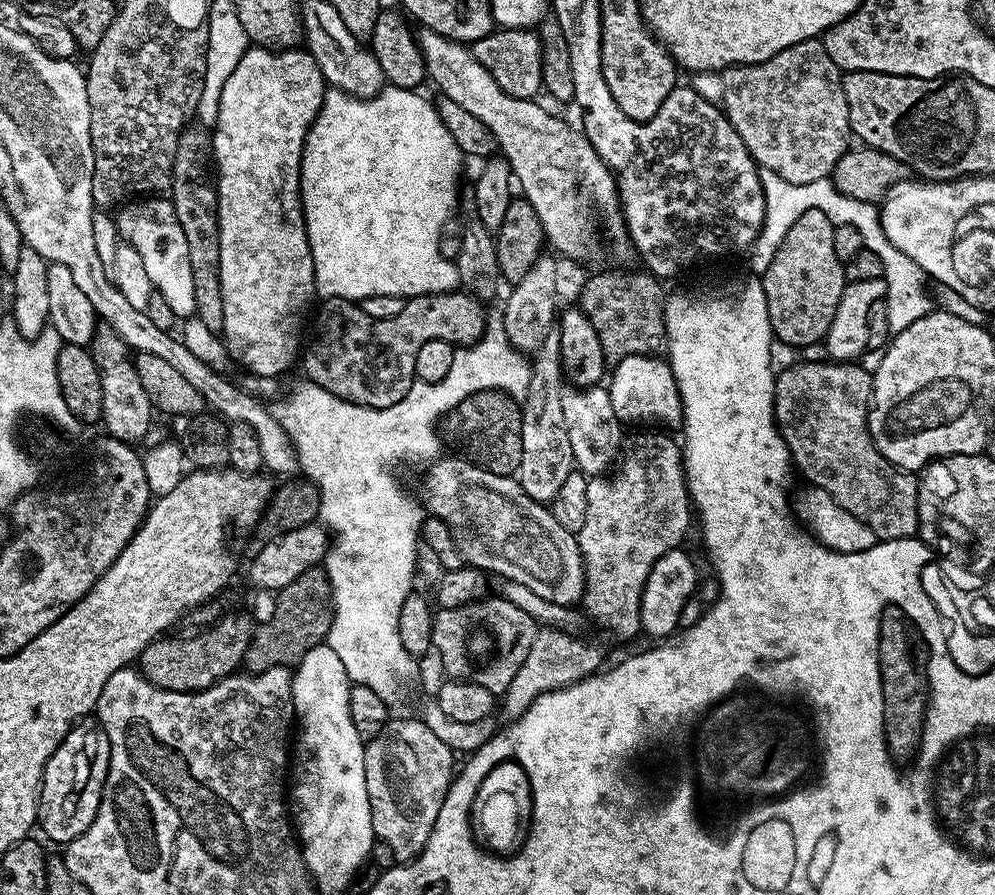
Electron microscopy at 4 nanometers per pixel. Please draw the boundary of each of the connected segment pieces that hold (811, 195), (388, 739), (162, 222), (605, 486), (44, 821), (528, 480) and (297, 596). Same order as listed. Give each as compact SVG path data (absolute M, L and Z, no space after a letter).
M760 168L760 181L766 202L766 214L764 215L764 225L756 239L754 251L751 253L751 256L753 255L751 268L753 273L763 274L767 270L774 254L784 243L786 234L794 226L794 222L798 222L798 218L802 218L802 214L806 214L806 210L822 210L822 214L825 214L826 218L830 218L833 227L848 225L858 230L865 248L870 249L881 259L884 272L882 278L887 283L884 305L887 310L888 333L891 337L897 336L910 327L913 322L928 315L933 309L933 301L931 304L924 288L928 283L928 277L908 254L898 250L886 238L881 226L879 207L875 203L856 200L840 193L831 179L809 184L795 184L786 182L786 178L778 178L778 174L774 174L770 170Z
M389 719L373 740L364 745L366 794L370 798L372 834L394 850L397 861L415 860L426 846L452 784L453 750L424 725L423 719Z
M140 198L135 202L125 203L119 212L115 217L119 235L130 246L134 246L134 250L138 250L138 255L146 266L146 274L150 274L153 289L160 292L162 298L166 298L166 303L170 305L170 310L174 310L177 318L195 317L194 277L190 275L190 250L186 247L182 226L178 226L178 214L174 214L171 199Z
M650 431L654 432L634 434L623 441L620 458L622 469L613 480L604 474L587 479L586 520L578 533L580 553L584 559L583 611L592 615L594 623L609 628L614 635L624 640L641 635L640 603L651 568L667 551L684 544L688 523L694 520L684 476L683 449L677 439L675 442L668 436L669 433Z
M88 718L68 731L58 750L54 750L54 754L46 762L44 781L40 784L38 828L54 843L66 846L82 835L90 822L94 822L100 795L104 792L109 758L108 736L95 719Z
M553 330L530 362L530 384L521 401L520 429L522 430L522 462L516 479L530 498L547 505L560 492L560 487L575 469L575 460L567 437L566 418L562 411L564 393L563 368L561 366L561 336Z
M323 567L308 568L290 586L279 589L272 617L257 627L244 655L243 667L249 673L265 672L271 668L292 668L300 663L314 646L325 643L332 625L332 583Z

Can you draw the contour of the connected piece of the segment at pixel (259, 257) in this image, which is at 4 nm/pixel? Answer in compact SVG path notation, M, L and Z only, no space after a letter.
M252 46L244 53L244 57L238 62L238 66L234 66L234 74L230 74L230 78L226 78L226 86L222 86L222 98L218 102L218 118L215 127L211 129L212 133L212 158L214 161L214 179L216 181L216 197L218 198L218 230L220 231L220 249L222 250L222 258L220 259L220 277L222 278L222 314L224 315L224 330L222 333L223 343L227 347L227 355L237 360L246 371L252 372L256 378L280 378L280 375L291 366L292 363L297 363L298 349L301 347L299 336L300 331L304 328L304 315L308 312L308 303L311 302L312 296L317 295L316 290L316 275L314 274L314 258L310 250L310 242L306 234L306 222L304 221L304 207L302 206L302 198L300 197L300 163L302 162L302 154L304 153L304 143L308 137L310 126L314 122L314 118L320 113L320 107L324 101L324 93L326 91L326 81L319 68L318 62L312 57L307 50L301 50L299 47L290 48L287 50L273 50L267 46Z

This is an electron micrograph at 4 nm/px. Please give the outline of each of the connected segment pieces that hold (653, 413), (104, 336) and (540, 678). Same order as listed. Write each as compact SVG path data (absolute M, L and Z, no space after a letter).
M630 355L617 361L613 368L615 370L613 374L611 371L607 390L614 414L621 420L621 423L652 422L654 424L651 425L670 430L683 425L683 393L678 390L672 367L665 359L646 355Z
M103 322L96 325L90 351L102 382L103 431L115 440L121 440L123 444L139 445L139 440L143 441L148 433L153 431L154 409L150 398L146 398L146 390L142 390L133 353L128 344L122 342L120 335Z
M541 627L537 631L534 646L530 646L530 654L526 654L526 662L518 666L514 682L510 682L510 686L502 694L505 721L517 720L542 694L565 688L601 671L605 661L603 662L604 656L600 653L599 646L576 644L576 641L578 640L575 635L568 635L557 628Z

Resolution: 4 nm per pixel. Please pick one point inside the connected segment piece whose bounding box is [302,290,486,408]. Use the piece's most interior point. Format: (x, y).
(370, 362)

